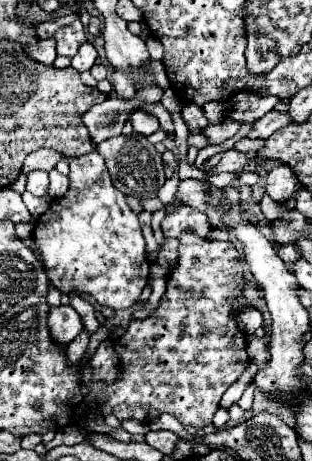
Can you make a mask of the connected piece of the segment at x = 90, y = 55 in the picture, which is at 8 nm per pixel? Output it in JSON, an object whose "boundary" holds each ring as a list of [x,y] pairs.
{"boundary":[[[84,42],[80,46],[80,50],[78,50],[78,54],[72,58],[72,68],[78,70],[78,72],[86,72],[86,70],[90,70],[94,66],[96,58],[98,58],[98,52],[96,52],[94,44]]]}

